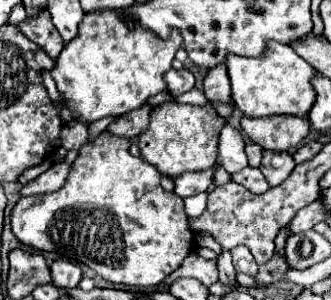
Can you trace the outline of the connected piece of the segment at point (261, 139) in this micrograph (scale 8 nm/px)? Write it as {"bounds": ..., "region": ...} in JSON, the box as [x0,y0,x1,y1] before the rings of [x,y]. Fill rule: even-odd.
{"bounds":[241,116,311,150],"region":[[[267,116],[267,120],[243,118],[241,126],[245,134],[265,150],[293,150],[309,134],[311,122],[299,120],[299,116]]]}

